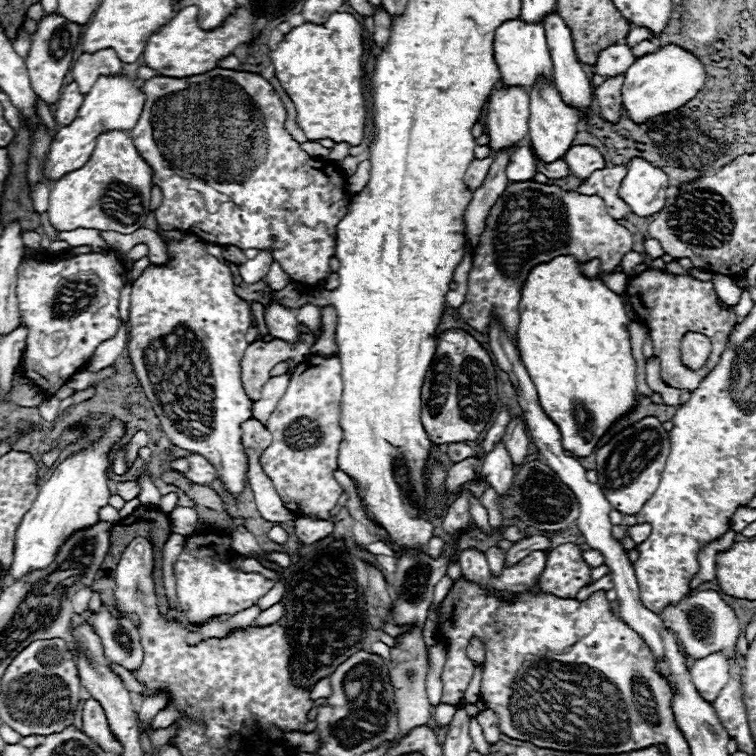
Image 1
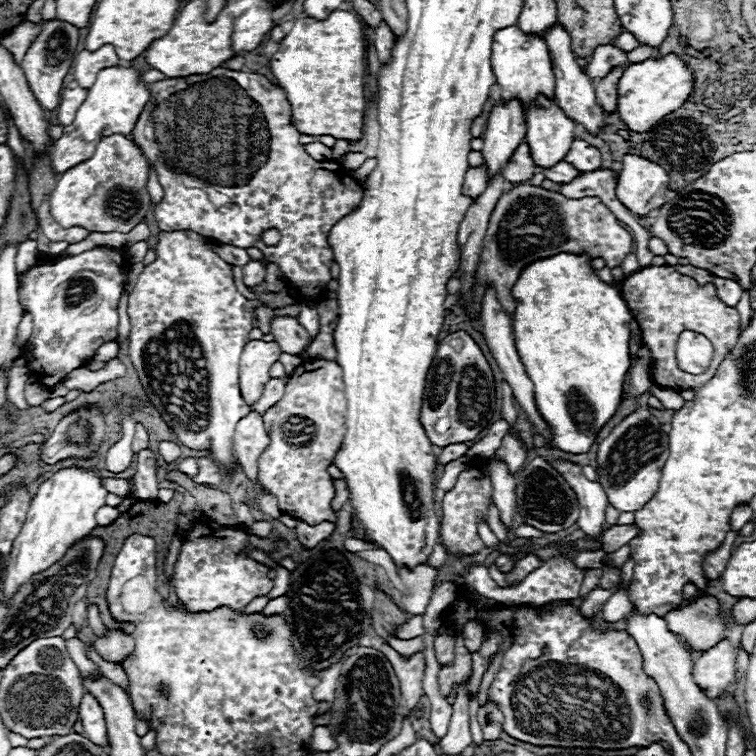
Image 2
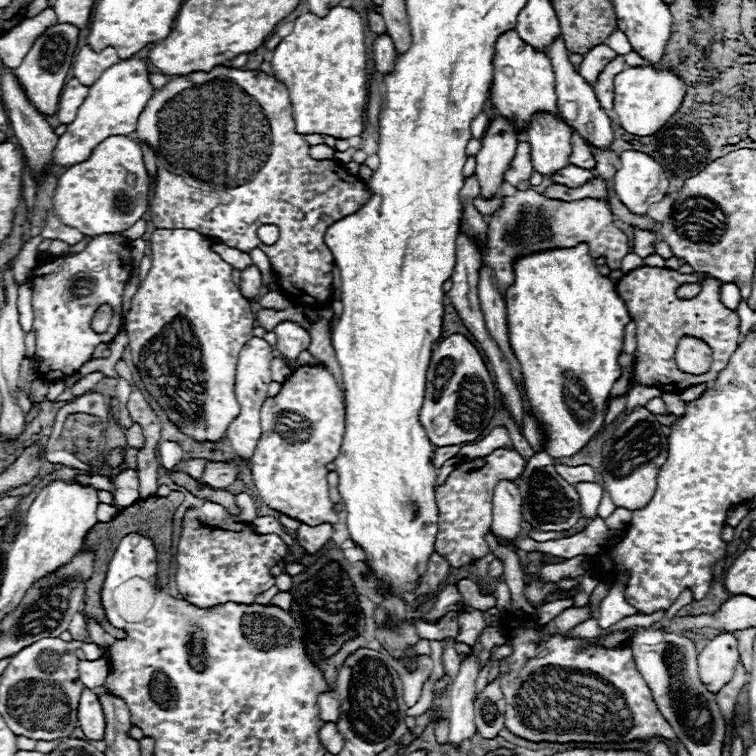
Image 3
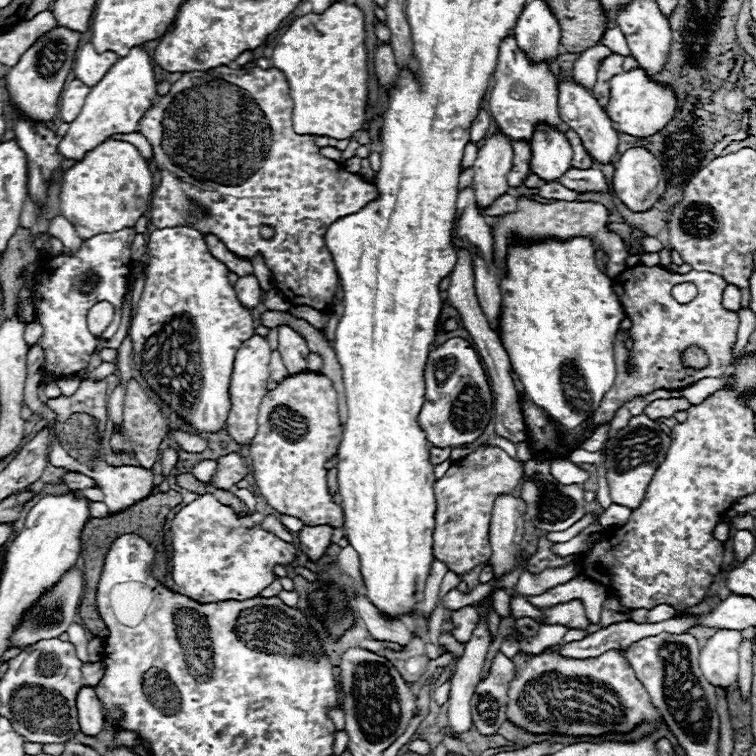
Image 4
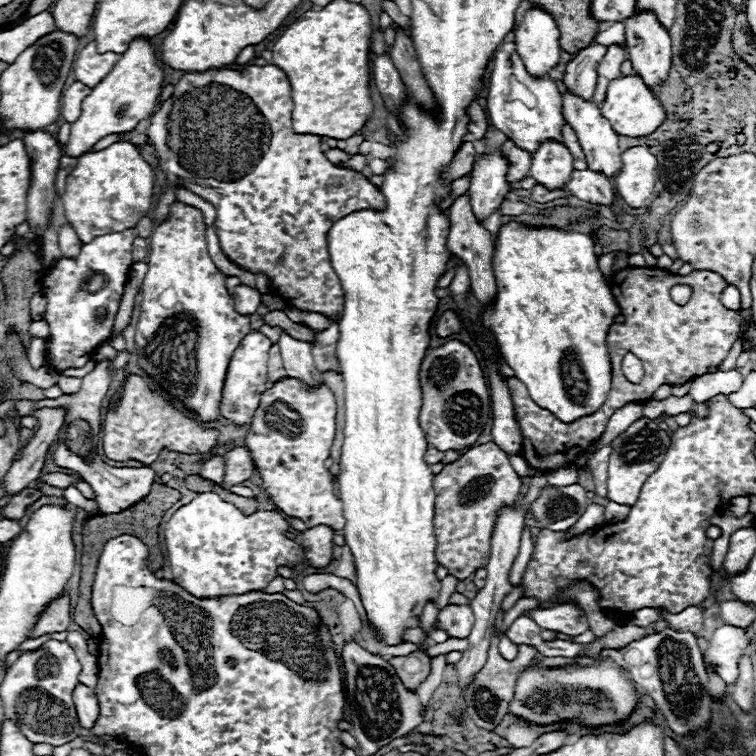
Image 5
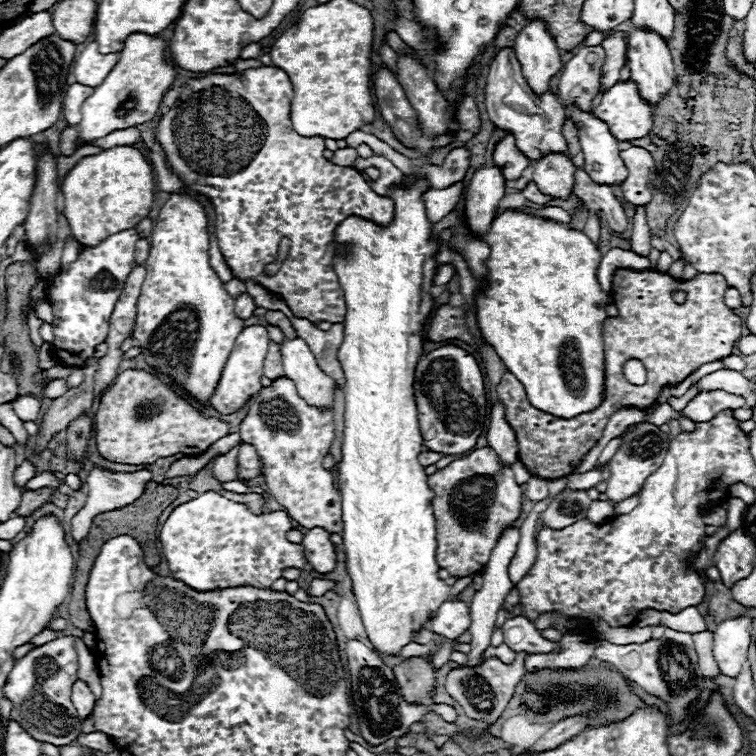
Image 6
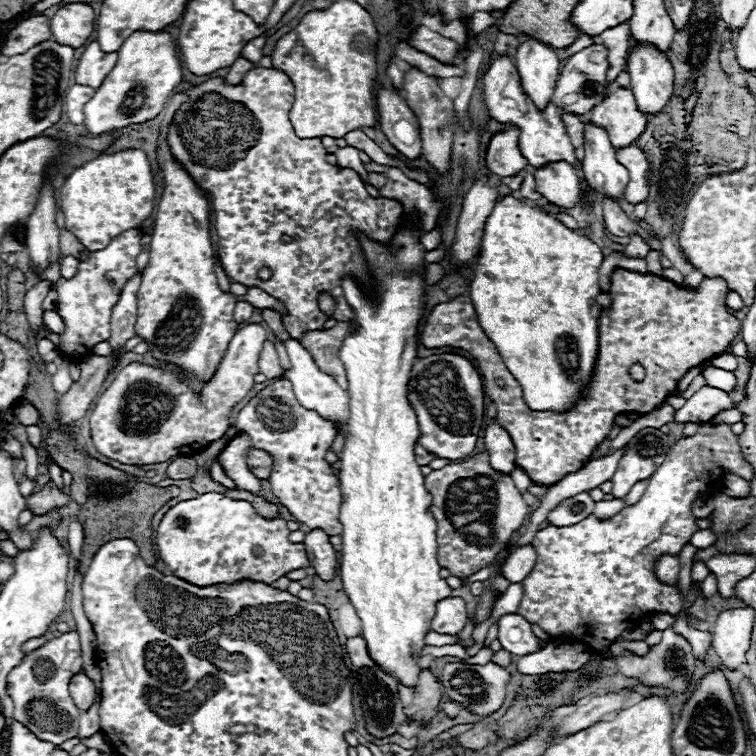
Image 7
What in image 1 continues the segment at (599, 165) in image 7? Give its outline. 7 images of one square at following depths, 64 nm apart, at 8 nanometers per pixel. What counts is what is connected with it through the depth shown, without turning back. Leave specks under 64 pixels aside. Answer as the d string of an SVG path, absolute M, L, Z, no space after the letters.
M552 12L544 18L544 28L554 66L554 82L558 84L562 96L566 96L570 104L574 104L574 108L584 110L586 106L590 106L592 90L576 56L572 32L558 12Z

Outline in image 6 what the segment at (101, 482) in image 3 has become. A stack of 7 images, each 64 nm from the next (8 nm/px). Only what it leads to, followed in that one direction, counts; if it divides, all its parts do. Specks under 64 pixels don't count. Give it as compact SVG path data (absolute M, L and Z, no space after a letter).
M42 472L34 480L30 480L30 484L26 484L26 488L44 488L44 486L58 488L60 486L60 480L52 472Z

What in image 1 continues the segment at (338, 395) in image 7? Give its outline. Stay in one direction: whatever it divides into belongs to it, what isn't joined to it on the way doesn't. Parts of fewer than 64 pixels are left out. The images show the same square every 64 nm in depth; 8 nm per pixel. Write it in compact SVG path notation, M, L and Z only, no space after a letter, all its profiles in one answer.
M270 300L270 304L266 306L266 326L268 332L274 338L280 340L290 340L296 342L296 336L300 334L298 330L298 320L294 316L294 312L286 306L282 306L278 300Z

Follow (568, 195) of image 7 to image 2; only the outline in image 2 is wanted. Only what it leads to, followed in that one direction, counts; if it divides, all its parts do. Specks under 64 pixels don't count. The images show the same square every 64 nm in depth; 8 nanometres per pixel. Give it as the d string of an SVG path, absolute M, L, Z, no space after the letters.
M538 96L526 114L526 144L530 144L534 164L542 168L558 164L570 150L574 126L576 122L564 114L556 100Z

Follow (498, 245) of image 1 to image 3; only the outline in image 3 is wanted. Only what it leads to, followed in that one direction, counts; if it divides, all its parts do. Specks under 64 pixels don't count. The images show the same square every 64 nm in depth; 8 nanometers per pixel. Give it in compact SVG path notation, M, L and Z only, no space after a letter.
M518 190L514 196L506 196L502 206L490 216L488 222L488 242L482 254L482 262L494 268L498 290L504 298L506 288L514 284L514 262L520 256L552 250L552 248L572 248L586 242L592 256L604 256L610 270L621 269L622 259L630 254L628 236L614 226L616 216L606 202L596 198L584 198L574 202L546 198L534 190Z

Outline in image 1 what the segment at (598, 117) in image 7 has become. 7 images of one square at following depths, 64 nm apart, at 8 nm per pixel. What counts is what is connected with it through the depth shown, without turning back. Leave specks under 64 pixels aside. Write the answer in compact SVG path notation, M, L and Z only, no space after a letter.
M668 44L652 54L636 58L636 62L626 70L622 84L622 104L628 116L636 124L640 124L654 116L678 110L682 104L686 104L698 94L698 90L704 86L704 80L704 64L692 52L676 44Z

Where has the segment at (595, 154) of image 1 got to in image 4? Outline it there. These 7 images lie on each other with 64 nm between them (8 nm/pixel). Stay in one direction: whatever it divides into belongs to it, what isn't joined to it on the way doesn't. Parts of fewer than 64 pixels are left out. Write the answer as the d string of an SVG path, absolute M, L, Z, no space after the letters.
M566 130L566 136L570 140L570 146L574 150L574 158L572 158L572 166L574 168L592 168L592 158L590 154L586 152L582 140L578 138L578 134L574 130Z

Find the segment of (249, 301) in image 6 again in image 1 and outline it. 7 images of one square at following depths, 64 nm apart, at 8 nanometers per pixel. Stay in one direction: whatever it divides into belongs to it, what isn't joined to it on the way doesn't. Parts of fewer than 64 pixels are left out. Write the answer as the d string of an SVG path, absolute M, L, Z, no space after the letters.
M258 250L258 254L252 260L246 260L244 264L238 264L240 276L244 282L258 282L266 276L270 264L274 262L272 258L272 250Z

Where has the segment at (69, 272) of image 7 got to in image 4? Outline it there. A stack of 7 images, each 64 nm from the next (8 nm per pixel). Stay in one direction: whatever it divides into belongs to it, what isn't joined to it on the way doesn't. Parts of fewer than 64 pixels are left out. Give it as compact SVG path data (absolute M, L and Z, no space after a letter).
M54 218L50 222L48 232L64 244L64 252L66 254L74 254L80 248L80 244L82 244L82 238L74 230L74 226L68 220L64 220L64 218Z

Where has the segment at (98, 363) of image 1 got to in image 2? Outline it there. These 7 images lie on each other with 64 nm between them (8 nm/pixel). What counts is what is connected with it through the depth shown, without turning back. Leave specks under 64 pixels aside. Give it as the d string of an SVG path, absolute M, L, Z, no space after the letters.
M114 340L114 342L104 342L104 344L96 350L96 354L92 356L92 360L94 360L94 362L110 362L112 358L118 356L118 352L120 352L120 342L118 342L118 340Z

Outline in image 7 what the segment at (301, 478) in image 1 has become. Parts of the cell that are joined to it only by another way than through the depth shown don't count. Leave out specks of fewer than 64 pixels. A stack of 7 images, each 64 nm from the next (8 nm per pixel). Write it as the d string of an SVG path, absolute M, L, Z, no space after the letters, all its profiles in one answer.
M280 378L260 390L238 414L236 428L240 434L248 434L254 448L272 456L270 488L282 506L304 526L322 528L326 534L336 536L342 532L340 524L340 486L332 468L326 464L324 454L334 442L334 424L318 412L304 408L292 390L292 382Z

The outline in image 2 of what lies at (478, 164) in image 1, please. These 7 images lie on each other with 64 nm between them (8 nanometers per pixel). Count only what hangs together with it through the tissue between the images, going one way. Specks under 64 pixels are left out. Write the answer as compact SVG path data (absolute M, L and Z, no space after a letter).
M484 164L468 168L462 192L466 192L466 196L474 198L474 196L478 196L478 192L482 192L486 188L486 180L488 180L488 170Z

